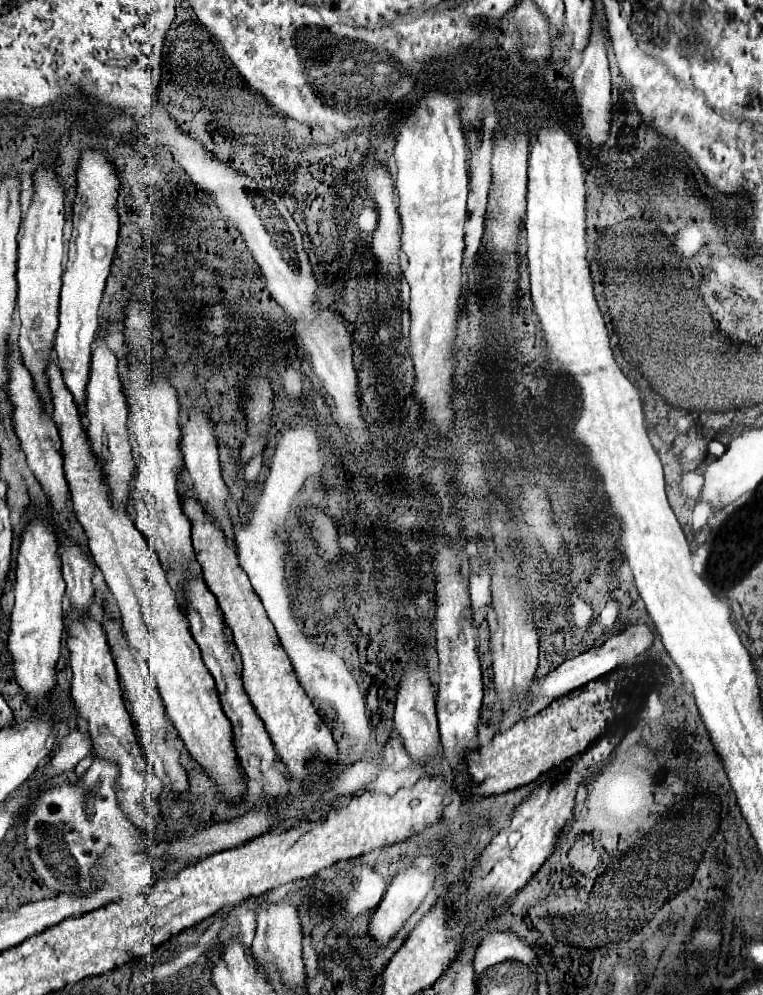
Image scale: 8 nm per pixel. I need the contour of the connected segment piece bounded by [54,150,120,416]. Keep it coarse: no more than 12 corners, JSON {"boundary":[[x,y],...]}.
{"boundary":[[80,156],[56,364],[80,416],[118,242],[118,178]]}

